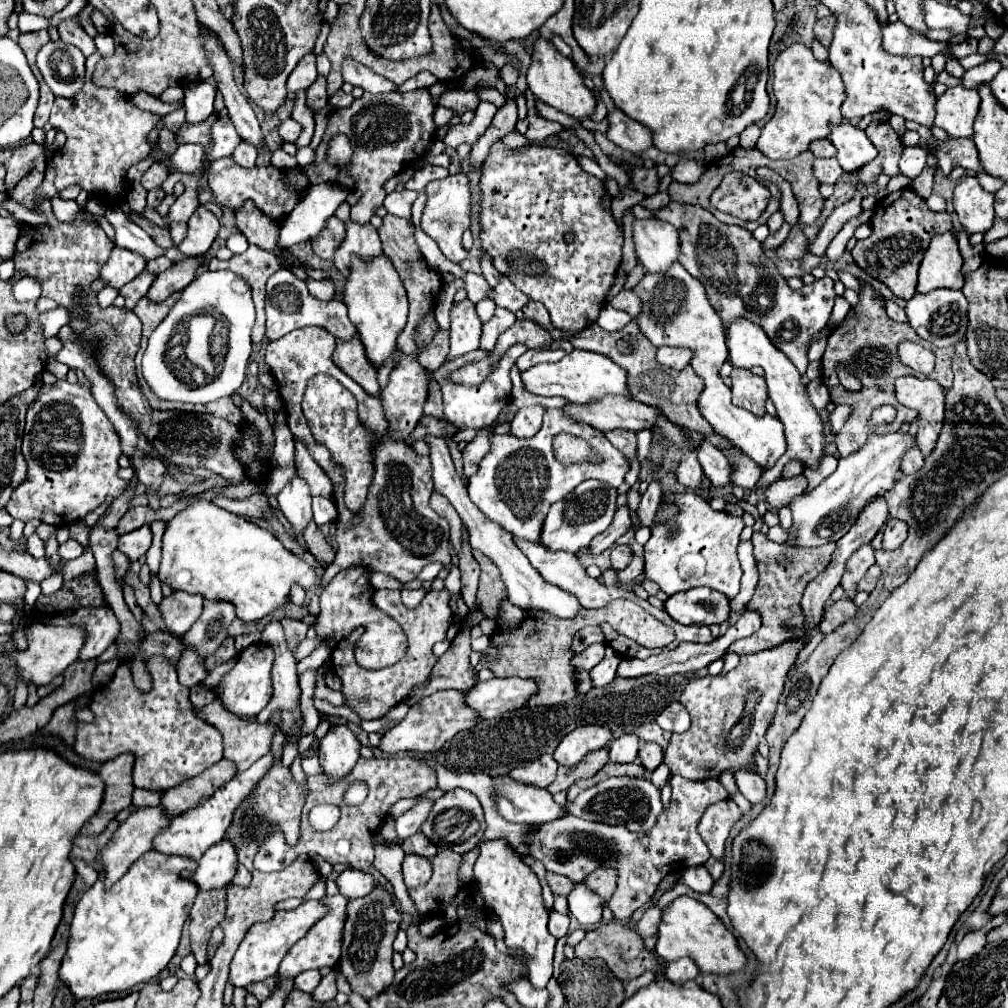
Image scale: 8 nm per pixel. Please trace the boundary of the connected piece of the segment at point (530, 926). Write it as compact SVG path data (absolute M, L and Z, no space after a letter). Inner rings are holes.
M488 841L480 845L480 857L474 863L474 881L488 901L492 913L504 927L504 943L508 955L528 969L528 981L536 989L544 989L552 977L552 957L556 937L548 933L548 911L544 909L542 887L536 873L520 861L506 841Z

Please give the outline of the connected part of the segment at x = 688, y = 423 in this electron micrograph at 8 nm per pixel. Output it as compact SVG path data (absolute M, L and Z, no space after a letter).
M632 319L624 329L614 331L614 333L604 331L602 327L592 323L592 325L588 325L588 329L582 329L580 333L576 333L576 337L566 337L566 341L570 341L574 345L574 349L586 349L586 351L606 355L616 365L626 369L626 373L628 373L628 393L632 393L632 397L636 401L660 407L664 411L666 419L670 419L676 425L688 427L688 429L698 431L706 437L714 433L712 427L708 425L708 421L700 415L698 405L696 405L696 401L702 393L702 379L694 373L694 369L690 365L684 367L682 371L666 373L666 369L662 369L662 365L656 361L656 347L648 341L648 337L644 337L644 333L640 333L640 327L636 325L636 319Z

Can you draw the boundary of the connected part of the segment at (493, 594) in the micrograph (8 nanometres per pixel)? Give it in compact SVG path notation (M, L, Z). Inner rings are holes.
M474 551L474 559L480 563L480 587L478 587L478 609L488 619L498 619L500 615L500 603L506 599L506 589L500 579L498 567L480 551Z

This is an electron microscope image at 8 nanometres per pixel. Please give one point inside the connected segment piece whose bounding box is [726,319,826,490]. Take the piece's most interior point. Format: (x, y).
(748, 346)

